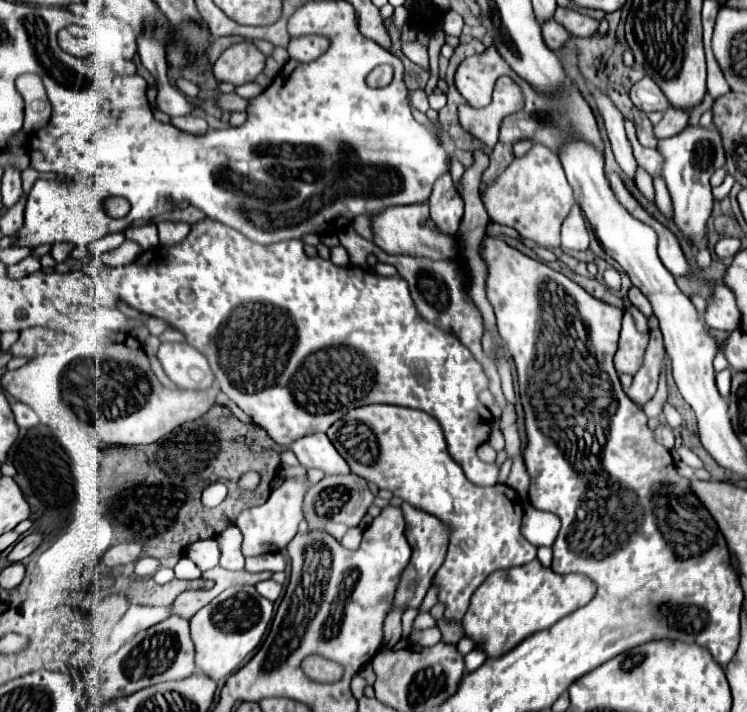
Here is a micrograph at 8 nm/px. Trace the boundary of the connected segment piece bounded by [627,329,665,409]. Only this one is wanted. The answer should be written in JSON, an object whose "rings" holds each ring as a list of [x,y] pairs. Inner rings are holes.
{"rings":[[[651,329],[651,341],[649,341],[649,347],[645,353],[645,363],[639,369],[639,373],[633,377],[633,385],[627,393],[629,399],[635,405],[639,405],[641,409],[657,391],[657,379],[659,379],[659,369],[661,369],[663,357],[665,357],[665,349],[663,349],[661,331]]]}

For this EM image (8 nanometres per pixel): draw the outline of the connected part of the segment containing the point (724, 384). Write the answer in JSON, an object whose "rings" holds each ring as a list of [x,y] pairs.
{"rings":[[[725,369],[725,371],[717,373],[717,389],[719,389],[723,399],[729,397],[729,385],[731,385],[731,371]]]}

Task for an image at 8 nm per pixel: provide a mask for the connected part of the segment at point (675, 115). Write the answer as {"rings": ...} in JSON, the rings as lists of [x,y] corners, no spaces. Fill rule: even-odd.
{"rings":[[[669,107],[663,115],[663,119],[655,125],[655,135],[657,135],[657,139],[673,137],[679,131],[683,131],[687,127],[687,123],[689,123],[689,111]]]}

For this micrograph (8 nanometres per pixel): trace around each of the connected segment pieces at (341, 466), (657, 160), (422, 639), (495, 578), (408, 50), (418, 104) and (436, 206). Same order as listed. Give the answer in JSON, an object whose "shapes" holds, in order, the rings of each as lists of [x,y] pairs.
{"shapes":[[[[317,433],[317,435],[309,435],[305,439],[293,441],[291,451],[297,455],[299,463],[305,469],[317,467],[317,469],[323,469],[327,475],[351,473],[349,465],[345,463],[345,459],[341,459],[341,455],[337,453],[337,449],[333,447],[333,443],[329,441],[329,437],[325,433]]],[[[625,119],[625,131],[627,131],[627,135],[629,135],[629,141],[631,141],[633,155],[635,155],[637,163],[639,163],[639,165],[649,173],[649,175],[659,173],[659,171],[661,171],[661,161],[663,161],[661,155],[659,155],[659,151],[657,151],[657,149],[645,149],[645,147],[637,141],[633,121]]],[[[431,627],[431,629],[423,629],[423,631],[413,631],[409,637],[411,643],[419,643],[419,645],[435,645],[441,641],[441,631],[439,627]]],[[[537,559],[511,569],[491,573],[473,593],[467,617],[463,619],[469,635],[487,657],[499,657],[519,645],[531,633],[553,627],[559,619],[587,605],[595,595],[595,583],[585,575],[557,575]]],[[[419,39],[403,43],[403,53],[407,59],[411,59],[415,65],[429,67],[429,55],[427,55],[427,45],[423,45]]],[[[413,91],[413,93],[409,93],[409,101],[411,101],[411,105],[415,107],[415,109],[419,109],[421,113],[427,113],[429,111],[429,101],[427,101],[427,93],[425,91]]],[[[449,173],[437,179],[433,193],[429,197],[429,205],[431,205],[431,219],[435,221],[439,233],[455,239],[459,223],[463,219],[463,199],[455,191]]]]}

